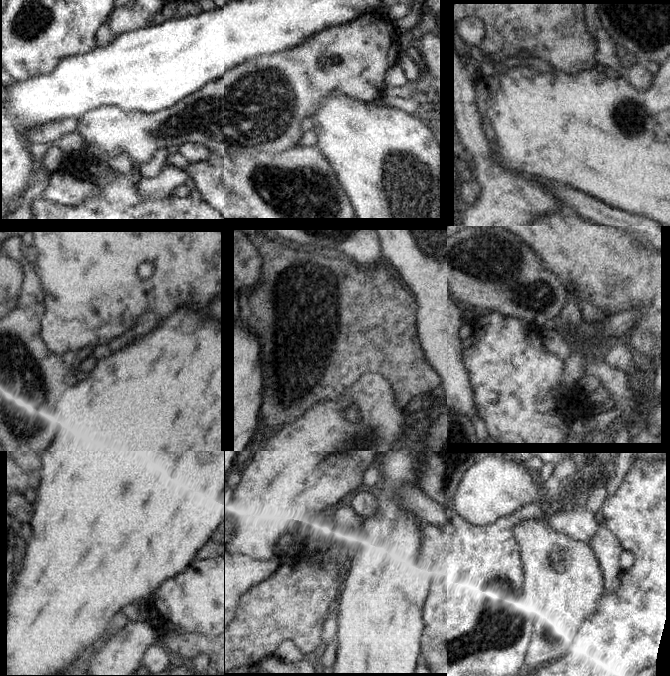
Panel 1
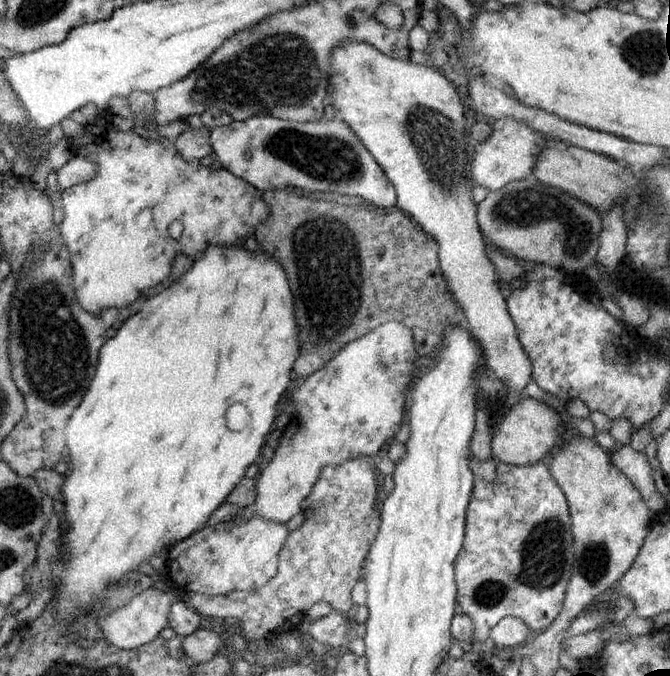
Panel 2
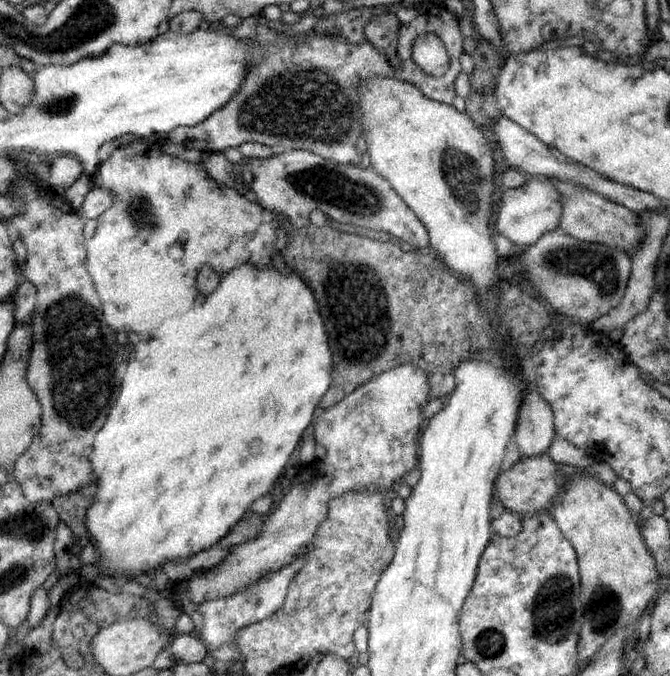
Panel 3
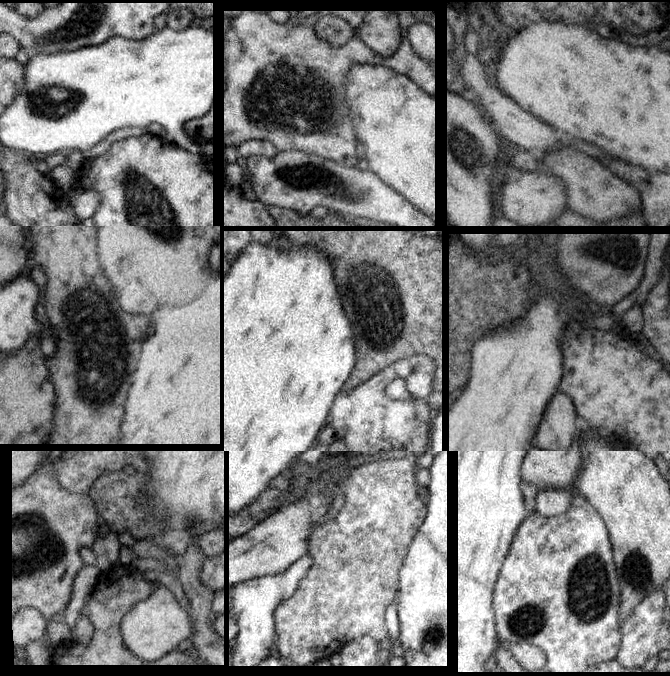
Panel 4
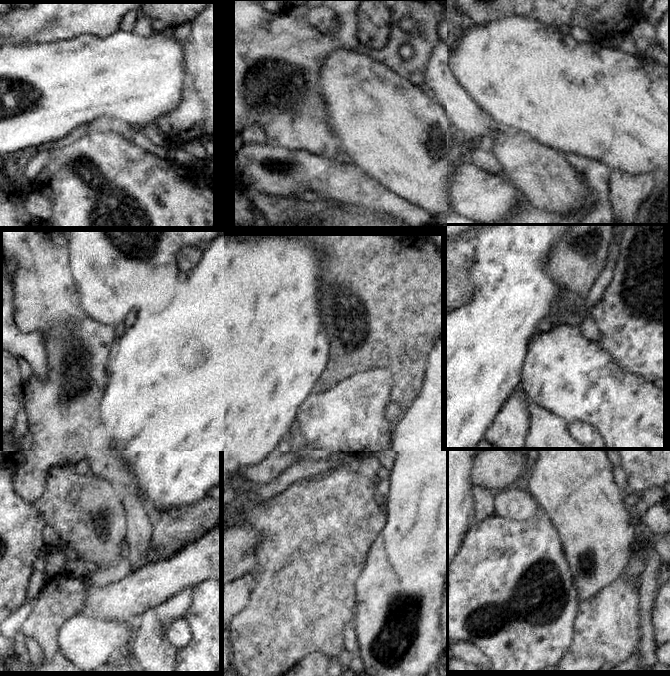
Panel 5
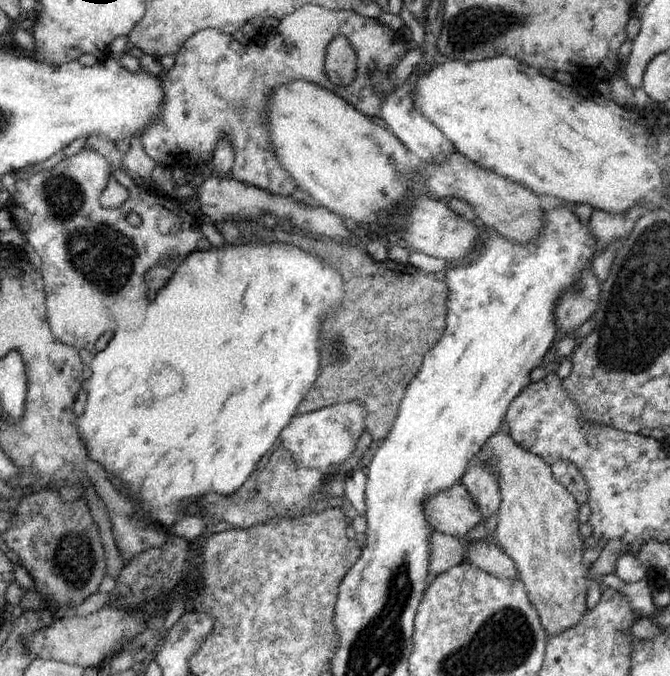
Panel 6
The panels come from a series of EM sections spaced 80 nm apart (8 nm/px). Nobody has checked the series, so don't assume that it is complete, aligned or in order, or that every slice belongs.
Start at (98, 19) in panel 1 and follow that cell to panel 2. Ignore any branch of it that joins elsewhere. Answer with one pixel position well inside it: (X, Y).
(43, 8)

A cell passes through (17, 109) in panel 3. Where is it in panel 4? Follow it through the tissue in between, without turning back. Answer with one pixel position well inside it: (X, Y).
(8, 76)

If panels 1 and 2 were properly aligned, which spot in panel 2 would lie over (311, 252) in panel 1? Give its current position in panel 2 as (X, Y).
(327, 205)

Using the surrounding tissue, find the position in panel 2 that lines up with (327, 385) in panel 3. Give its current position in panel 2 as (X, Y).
(305, 345)

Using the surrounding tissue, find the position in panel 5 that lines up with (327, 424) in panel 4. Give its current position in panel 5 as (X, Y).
(290, 432)

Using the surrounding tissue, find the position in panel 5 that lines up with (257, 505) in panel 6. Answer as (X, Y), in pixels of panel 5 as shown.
(286, 468)

